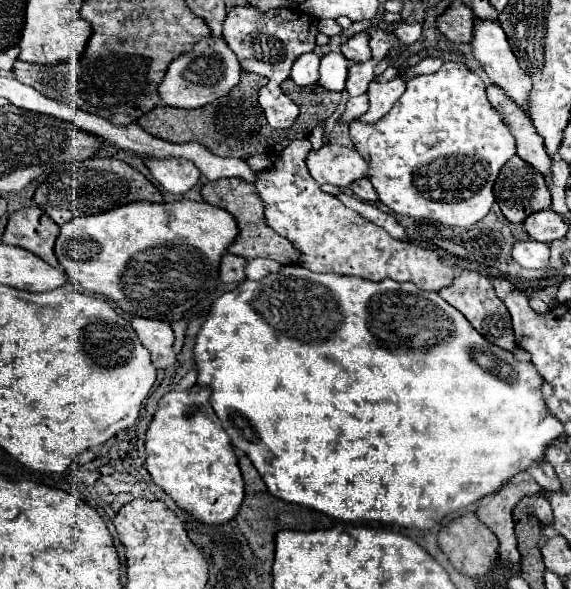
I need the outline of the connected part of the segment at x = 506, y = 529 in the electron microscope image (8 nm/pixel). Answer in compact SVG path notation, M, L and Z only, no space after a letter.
M522 480L504 486L490 498L486 498L478 510L476 516L496 534L500 546L498 556L502 560L508 560L516 564L520 560L518 548L516 548L516 536L514 536L514 522L512 522L512 508L518 504L520 498L528 494L536 494L540 486L534 480Z

